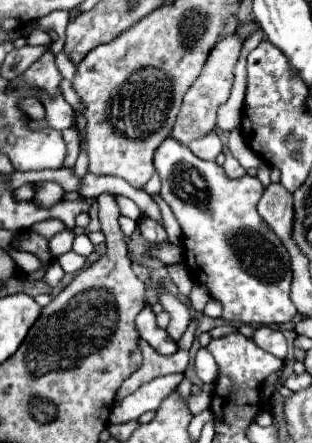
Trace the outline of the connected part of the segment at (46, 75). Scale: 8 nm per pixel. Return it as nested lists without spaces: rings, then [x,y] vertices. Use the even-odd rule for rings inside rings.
[[[45,52],[37,62],[33,62],[29,66],[29,70],[25,72],[25,80],[29,86],[41,88],[51,96],[61,96],[59,84],[63,80],[61,72],[55,66],[55,56],[51,52]]]

